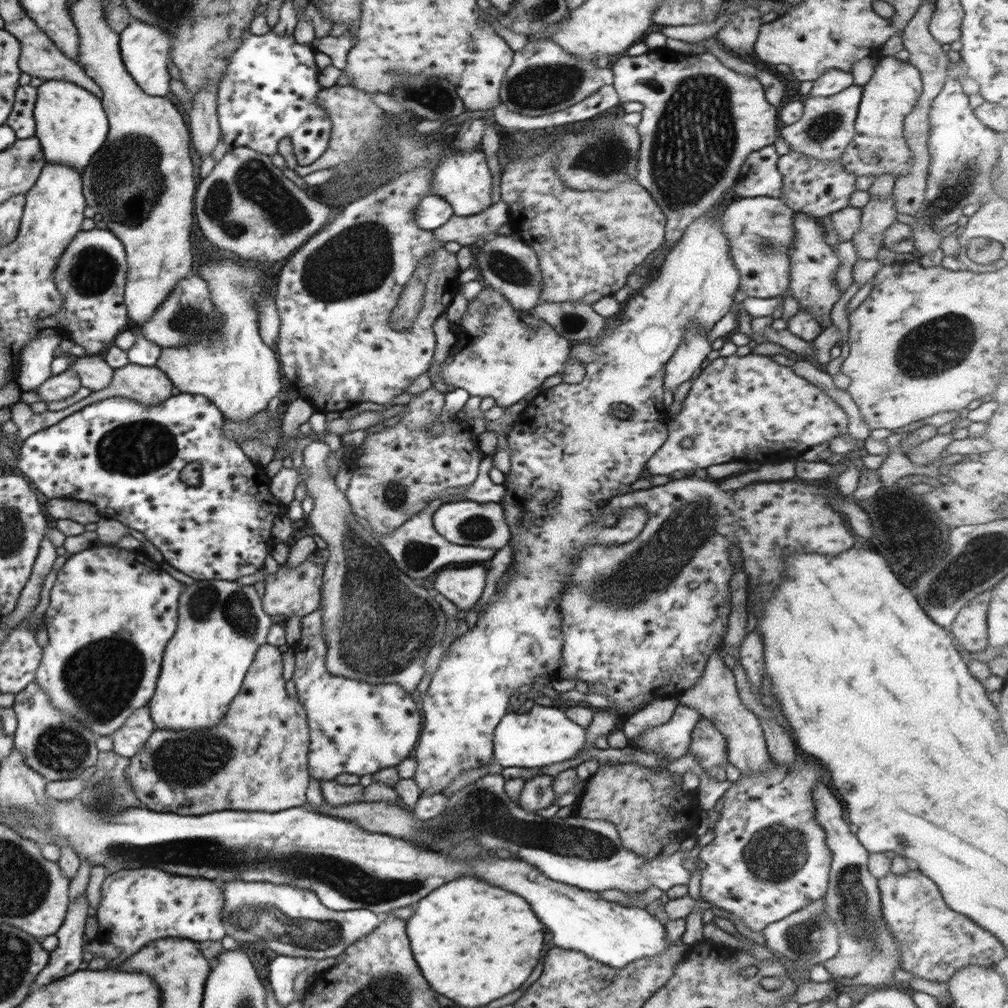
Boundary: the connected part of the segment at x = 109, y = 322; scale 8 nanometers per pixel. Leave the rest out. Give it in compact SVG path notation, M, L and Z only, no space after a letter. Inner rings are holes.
M107 229L78 232L71 244L68 244L63 254L60 255L54 269L54 282L63 298L61 307L54 314L58 320L55 328L57 335L63 340L73 340L75 344L83 346L88 356L93 356L100 350L106 350L116 336L128 326L129 316L123 299L127 270L124 245L112 232Z

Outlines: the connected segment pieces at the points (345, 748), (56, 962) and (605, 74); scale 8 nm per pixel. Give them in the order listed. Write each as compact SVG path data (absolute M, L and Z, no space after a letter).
M322 605L304 616L301 621L302 638L291 648L295 656L293 677L297 690L296 698L301 702L308 719L310 742L308 770L312 778L319 781L334 781L339 774L357 774L359 777L374 774L380 769L396 767L402 760L412 756L422 730L422 718L416 702L400 685L360 682L330 674L326 668L326 641L322 639Z
M81 894L67 906L66 918L56 933L57 947L50 952L46 968L36 976L32 990L38 990L40 986L46 986L78 970L78 966L84 960L82 950L86 944L82 940L84 940L84 924L88 916L88 907L89 902L85 894Z
M543 37L530 38L527 44L513 53L512 64L506 69L500 87L500 99L506 110L526 116L544 116L570 108L596 93L601 86L613 84L613 70L610 67L600 68L594 61L581 59L576 55L568 54L558 43Z

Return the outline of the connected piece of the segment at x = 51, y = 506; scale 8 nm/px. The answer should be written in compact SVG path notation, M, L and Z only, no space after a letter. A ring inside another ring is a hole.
M52 498L48 499L44 506L54 518L74 520L83 525L97 523L102 518L98 509L86 501Z

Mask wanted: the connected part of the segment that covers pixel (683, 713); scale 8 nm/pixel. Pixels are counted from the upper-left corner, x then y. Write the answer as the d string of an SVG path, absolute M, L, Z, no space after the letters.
M678 704L674 715L668 722L645 730L639 738L634 738L633 747L646 749L646 752L655 752L662 760L671 761L683 757L689 753L692 731L696 724L702 719L698 710L688 708L689 706Z

